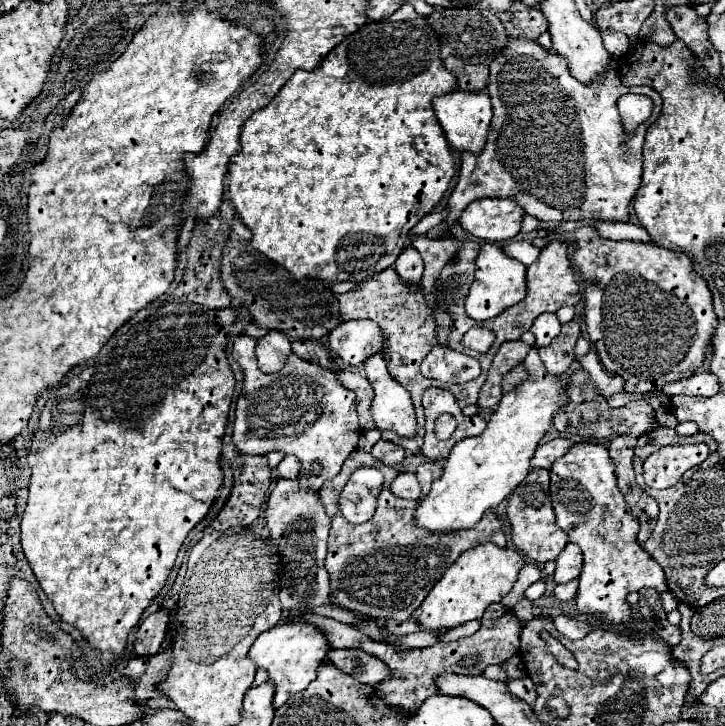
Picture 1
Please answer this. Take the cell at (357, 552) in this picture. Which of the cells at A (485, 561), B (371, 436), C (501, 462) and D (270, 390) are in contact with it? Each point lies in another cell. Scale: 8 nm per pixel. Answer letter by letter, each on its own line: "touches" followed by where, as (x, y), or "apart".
A: touches (454, 562)
B: touches (364, 450)
C: touches (457, 529)
D: touches (340, 469)

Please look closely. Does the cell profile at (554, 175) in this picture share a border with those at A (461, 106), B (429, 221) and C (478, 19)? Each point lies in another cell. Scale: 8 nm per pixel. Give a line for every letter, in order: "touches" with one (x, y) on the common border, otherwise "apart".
A: touches (488, 130)
B: touches (440, 222)
C: touches (493, 61)

